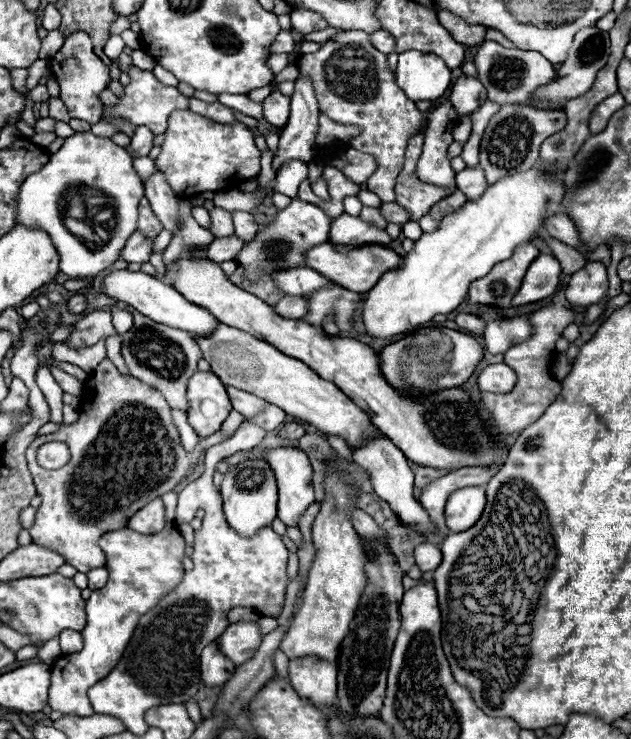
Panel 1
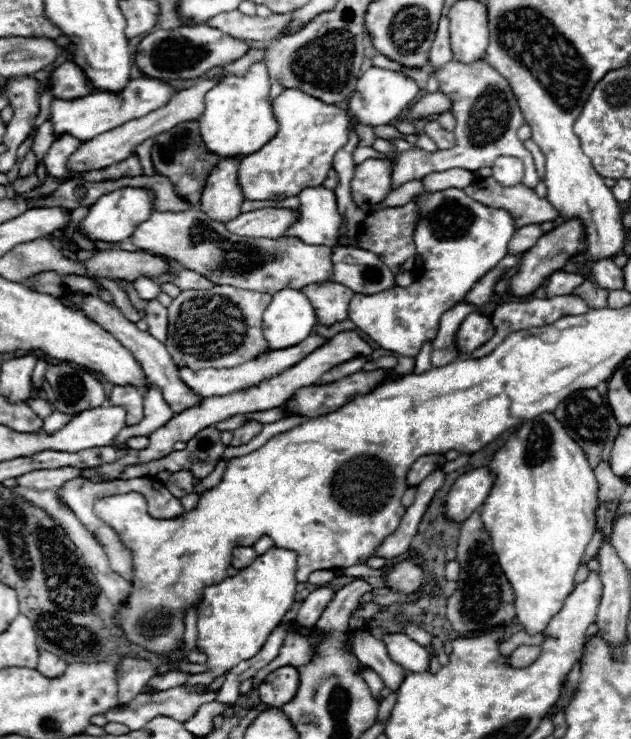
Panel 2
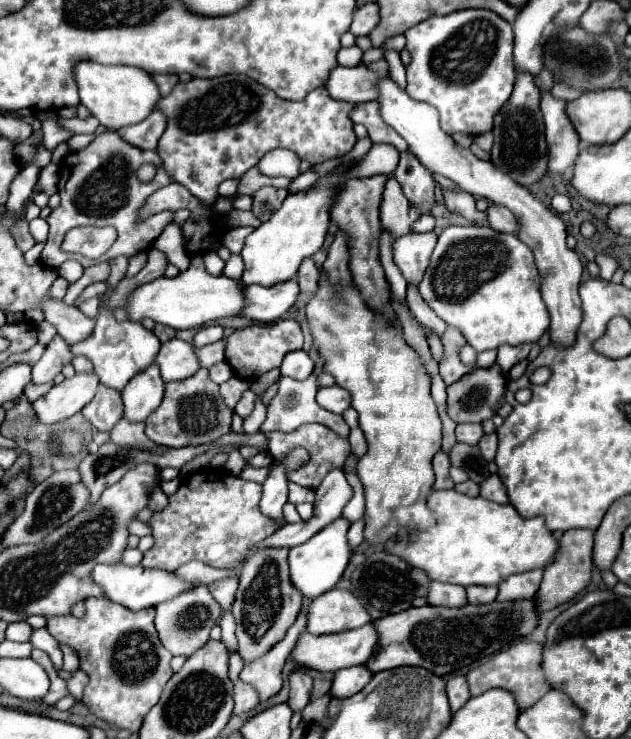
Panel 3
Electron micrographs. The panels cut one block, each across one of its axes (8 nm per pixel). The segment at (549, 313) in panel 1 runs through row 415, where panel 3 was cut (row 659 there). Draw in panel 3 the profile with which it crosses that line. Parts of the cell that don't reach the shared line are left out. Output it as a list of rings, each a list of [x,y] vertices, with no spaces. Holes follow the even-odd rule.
[[[528,638],[516,642],[514,646],[510,646],[508,652],[500,652],[494,658],[490,658],[490,662],[468,672],[466,678],[470,684],[470,694],[480,696],[490,688],[504,688],[516,696],[520,708],[528,708],[530,704],[538,702],[546,692],[552,690],[552,684],[544,680],[544,672],[540,668],[540,656],[542,656],[542,644]]]

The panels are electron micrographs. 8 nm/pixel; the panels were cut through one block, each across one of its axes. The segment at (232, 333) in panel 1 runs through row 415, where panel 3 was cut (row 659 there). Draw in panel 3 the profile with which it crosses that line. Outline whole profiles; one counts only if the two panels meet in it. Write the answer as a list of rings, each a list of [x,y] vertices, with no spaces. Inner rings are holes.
[[[372,624],[356,628],[354,632],[336,632],[324,636],[314,636],[310,632],[304,632],[304,636],[300,636],[300,640],[296,642],[296,648],[290,652],[290,660],[300,668],[312,668],[318,672],[338,672],[342,668],[364,664],[370,658],[376,640],[378,638]]]

